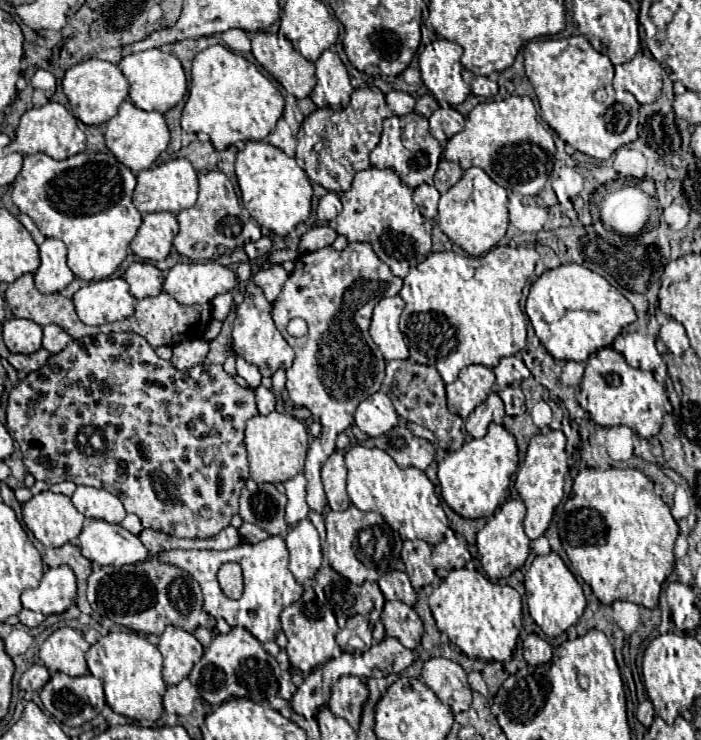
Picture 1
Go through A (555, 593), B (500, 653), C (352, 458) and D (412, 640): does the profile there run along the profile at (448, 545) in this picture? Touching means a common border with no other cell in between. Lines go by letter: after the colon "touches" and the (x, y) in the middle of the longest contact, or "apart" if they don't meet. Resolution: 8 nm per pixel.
A: apart
B: touches (458, 568)
C: touches (443, 537)
D: apart

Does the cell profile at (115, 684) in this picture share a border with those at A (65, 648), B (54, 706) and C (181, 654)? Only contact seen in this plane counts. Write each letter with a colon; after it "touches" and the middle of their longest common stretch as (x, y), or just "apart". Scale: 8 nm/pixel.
A: touches (86, 660)
B: touches (102, 685)
C: touches (162, 665)

